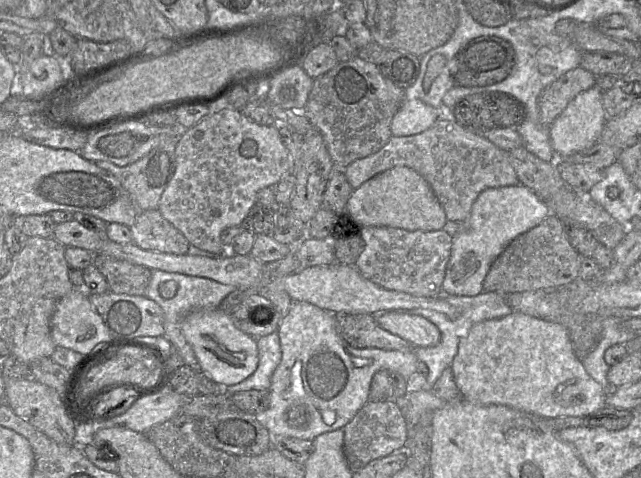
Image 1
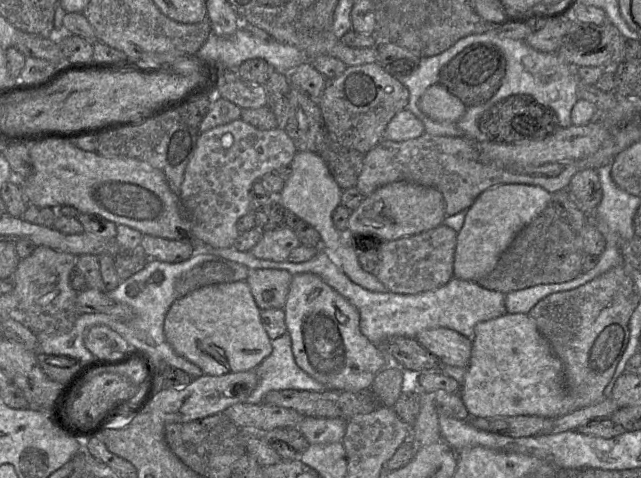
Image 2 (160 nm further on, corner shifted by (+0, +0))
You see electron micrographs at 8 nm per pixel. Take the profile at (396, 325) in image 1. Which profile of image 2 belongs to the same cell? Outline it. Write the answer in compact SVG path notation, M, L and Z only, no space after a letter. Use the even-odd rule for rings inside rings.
M448 328L425 329L415 339L440 361L441 365L466 367L469 364L472 340Z

